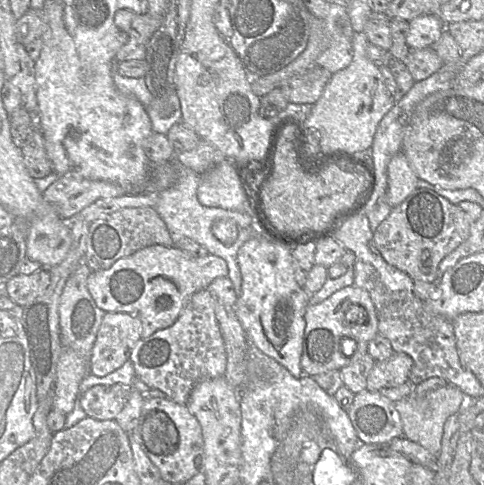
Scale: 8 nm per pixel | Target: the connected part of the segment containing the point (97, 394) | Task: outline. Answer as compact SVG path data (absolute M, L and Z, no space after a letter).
M121 384L95 385L80 395L81 407L88 417L115 420L127 401L128 388Z

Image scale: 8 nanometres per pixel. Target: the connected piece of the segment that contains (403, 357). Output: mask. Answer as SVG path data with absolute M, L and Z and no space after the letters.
M394 353L387 360L375 362L367 378L366 390L380 392L406 383L412 366L412 358L405 353Z

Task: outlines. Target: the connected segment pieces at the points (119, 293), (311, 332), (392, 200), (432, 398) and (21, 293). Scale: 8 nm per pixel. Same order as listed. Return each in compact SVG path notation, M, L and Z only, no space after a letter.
M151 245L117 260L109 269L92 271L87 279L87 287L96 305L104 312L137 315L142 322L141 338L148 338L156 331L172 326L194 293L227 275L227 264L218 256L208 254L201 258L193 257L177 246Z
M354 285L342 288L321 303L308 304L306 307L304 316L306 326L301 355L301 367L304 375L313 377L331 370L340 370L352 364L352 357L347 358L345 355L342 355L340 350L341 341L344 338L351 338L355 325L355 323L350 323L346 319L346 312L350 307L355 307L363 312L364 318L367 318L367 329L369 329L361 337L360 341L366 342L363 352L357 361L368 353L368 343L379 333L378 318L374 304L366 290Z
M402 152L394 155L390 160L387 175L387 202L394 208L417 189L418 177Z
M446 385L427 394L428 409L419 411L410 402L410 399L404 398L395 403L395 408L400 415L403 427L403 437L421 445L431 454L437 456L441 449L441 442L444 430L444 424L448 417L453 414L459 414L465 406L468 398L457 387Z
M42 268L30 275L18 274L11 278L4 286L7 295L20 307L31 304L42 296L50 285L49 268Z

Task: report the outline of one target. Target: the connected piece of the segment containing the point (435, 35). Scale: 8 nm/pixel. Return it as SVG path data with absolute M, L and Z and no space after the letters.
M421 15L409 21L406 43L409 48L433 47L440 39L445 24L436 15Z

